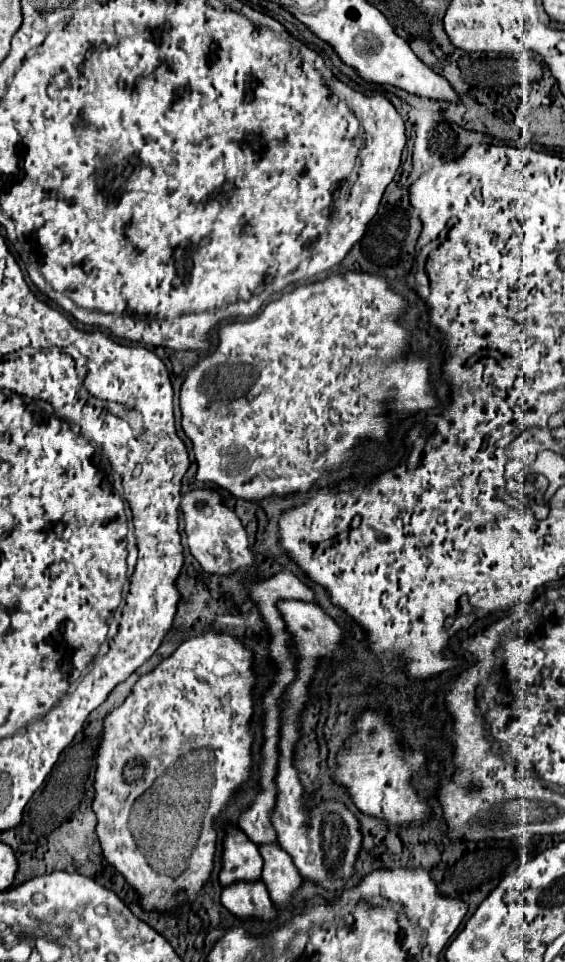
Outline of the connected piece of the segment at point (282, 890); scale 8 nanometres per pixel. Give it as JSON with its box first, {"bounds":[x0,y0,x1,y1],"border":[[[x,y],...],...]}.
{"bounds":[259,844,303,910],"border":[[[279,844],[259,846],[259,852],[265,860],[263,884],[267,886],[271,900],[281,910],[291,910],[293,896],[303,884],[303,878],[299,876],[295,864],[291,862],[291,856],[287,852],[283,852]]]}

